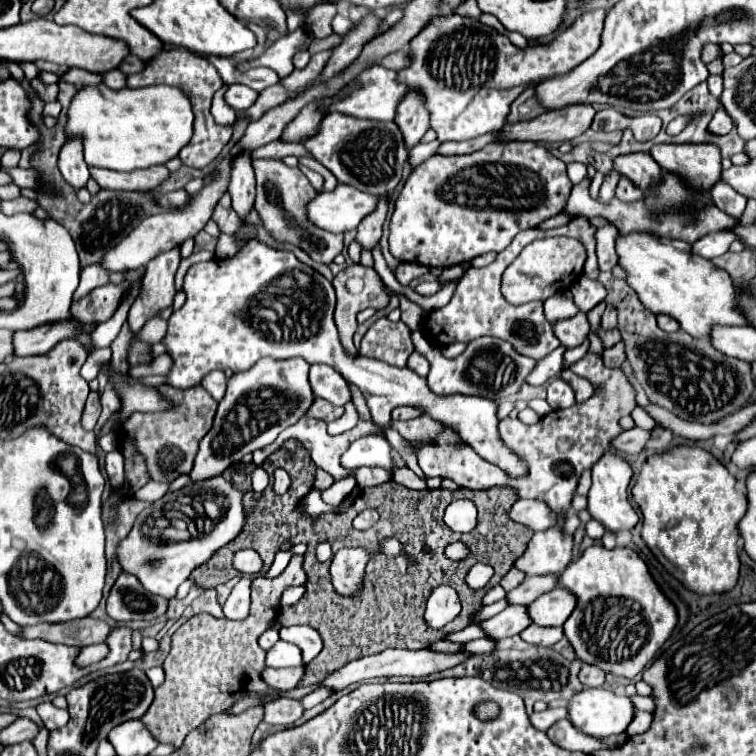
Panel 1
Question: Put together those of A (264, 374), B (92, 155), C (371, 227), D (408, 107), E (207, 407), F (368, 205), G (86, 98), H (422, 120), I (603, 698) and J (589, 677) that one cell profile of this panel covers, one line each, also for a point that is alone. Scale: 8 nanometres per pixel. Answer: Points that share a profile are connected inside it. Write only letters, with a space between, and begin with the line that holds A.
A
B G
C
D H
E
F
I
J

